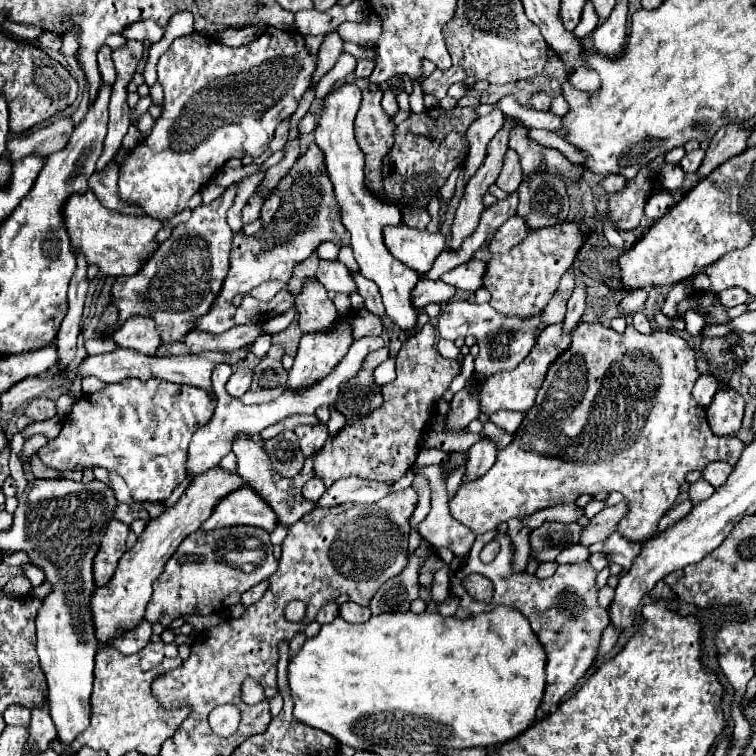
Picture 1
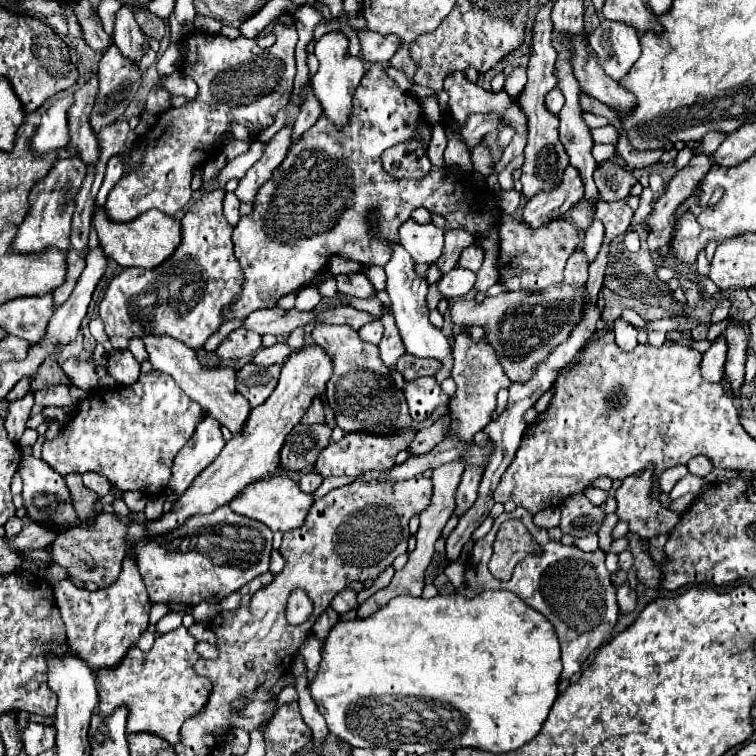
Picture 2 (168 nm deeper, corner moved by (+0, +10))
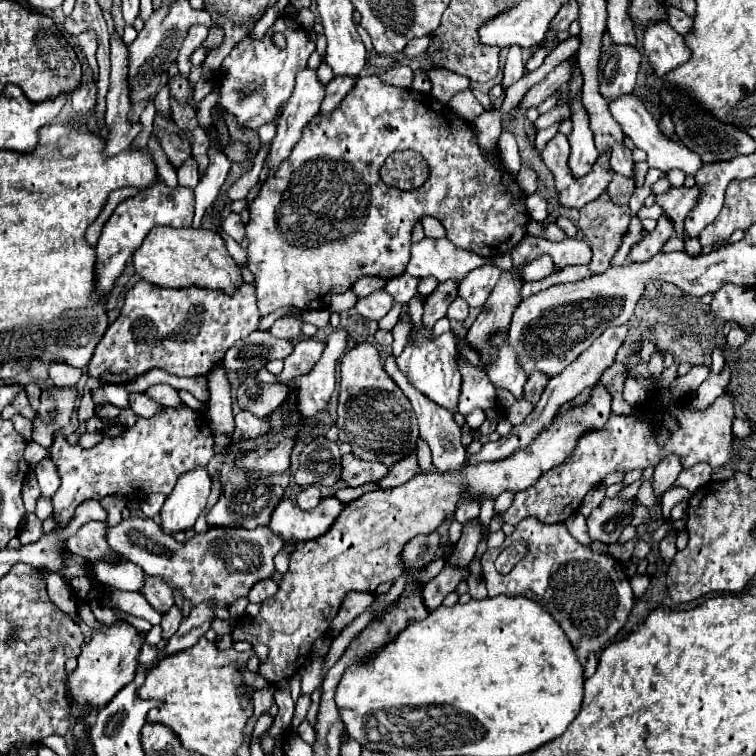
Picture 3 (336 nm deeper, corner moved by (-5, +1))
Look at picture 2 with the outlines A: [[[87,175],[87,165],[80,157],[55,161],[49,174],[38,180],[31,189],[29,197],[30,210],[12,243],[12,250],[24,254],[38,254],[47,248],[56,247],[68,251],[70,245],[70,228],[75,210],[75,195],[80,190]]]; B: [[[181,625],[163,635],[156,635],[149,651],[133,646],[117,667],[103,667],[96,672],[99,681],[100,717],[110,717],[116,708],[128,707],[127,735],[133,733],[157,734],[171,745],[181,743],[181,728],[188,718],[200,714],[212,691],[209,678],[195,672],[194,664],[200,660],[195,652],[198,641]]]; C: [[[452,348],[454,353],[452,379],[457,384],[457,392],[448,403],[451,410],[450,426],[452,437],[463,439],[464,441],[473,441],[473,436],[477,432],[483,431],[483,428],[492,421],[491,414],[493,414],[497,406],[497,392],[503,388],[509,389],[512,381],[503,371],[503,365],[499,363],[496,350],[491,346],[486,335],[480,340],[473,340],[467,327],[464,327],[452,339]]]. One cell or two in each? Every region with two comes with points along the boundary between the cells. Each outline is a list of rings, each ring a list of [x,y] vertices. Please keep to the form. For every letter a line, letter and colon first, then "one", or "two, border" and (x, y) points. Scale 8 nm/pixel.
A: one
B: one
C: one

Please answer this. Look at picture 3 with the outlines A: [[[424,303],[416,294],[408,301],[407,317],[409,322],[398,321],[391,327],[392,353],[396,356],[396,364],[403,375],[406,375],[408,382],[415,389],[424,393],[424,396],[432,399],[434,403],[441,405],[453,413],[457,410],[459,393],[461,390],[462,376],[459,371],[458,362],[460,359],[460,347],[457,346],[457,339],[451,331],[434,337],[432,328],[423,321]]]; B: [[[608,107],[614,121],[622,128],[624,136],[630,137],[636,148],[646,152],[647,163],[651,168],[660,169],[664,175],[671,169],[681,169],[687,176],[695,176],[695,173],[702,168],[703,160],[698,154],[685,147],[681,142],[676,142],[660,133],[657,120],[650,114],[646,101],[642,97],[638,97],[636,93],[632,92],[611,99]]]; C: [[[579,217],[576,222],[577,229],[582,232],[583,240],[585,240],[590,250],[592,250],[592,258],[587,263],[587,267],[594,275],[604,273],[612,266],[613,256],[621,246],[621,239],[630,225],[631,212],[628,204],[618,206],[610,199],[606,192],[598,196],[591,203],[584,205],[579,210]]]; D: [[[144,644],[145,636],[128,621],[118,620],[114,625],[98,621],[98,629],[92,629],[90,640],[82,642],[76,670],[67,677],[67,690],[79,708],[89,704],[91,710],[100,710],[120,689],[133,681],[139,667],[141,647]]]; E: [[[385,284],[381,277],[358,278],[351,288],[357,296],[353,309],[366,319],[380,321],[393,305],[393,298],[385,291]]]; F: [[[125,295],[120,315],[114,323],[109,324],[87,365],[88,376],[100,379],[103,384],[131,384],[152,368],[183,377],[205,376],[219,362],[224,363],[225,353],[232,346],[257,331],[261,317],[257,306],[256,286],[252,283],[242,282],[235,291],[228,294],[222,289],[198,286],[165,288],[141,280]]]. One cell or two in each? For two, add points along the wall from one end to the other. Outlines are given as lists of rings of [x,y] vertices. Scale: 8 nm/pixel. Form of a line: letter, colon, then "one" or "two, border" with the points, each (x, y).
A: two, border (409, 322), (406, 341), (397, 357)
B: one
C: one
D: one
E: two, border (384, 288), (382, 287), (378, 290), (373, 290), (365, 296), (357, 297)
F: one

